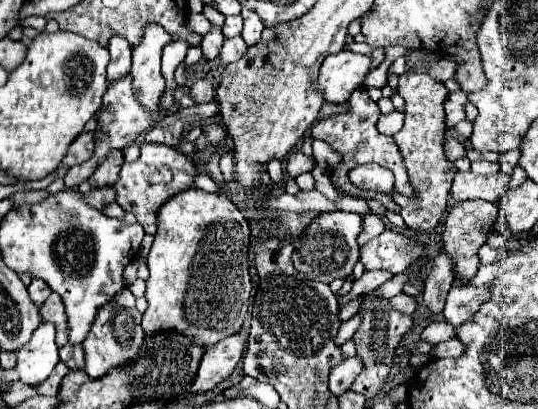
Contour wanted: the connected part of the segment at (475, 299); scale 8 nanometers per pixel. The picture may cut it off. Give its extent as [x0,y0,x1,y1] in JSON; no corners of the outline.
[444,285,488,327]

